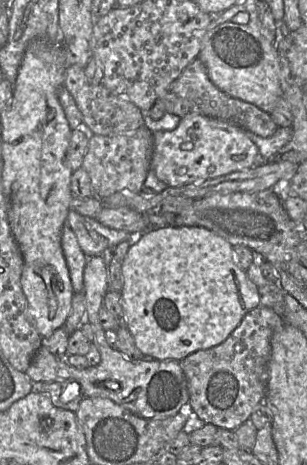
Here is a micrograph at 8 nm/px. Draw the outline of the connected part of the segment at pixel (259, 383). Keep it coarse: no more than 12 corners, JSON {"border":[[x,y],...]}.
{"border":[[260,304],[224,342],[180,360],[189,403],[234,430],[265,403],[271,338]]}

